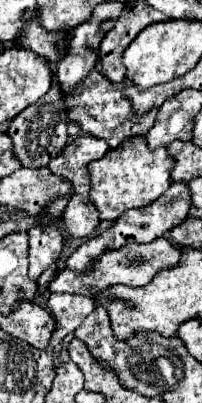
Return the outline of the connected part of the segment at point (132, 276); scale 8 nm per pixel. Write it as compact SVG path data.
M157 238L149 244L127 244L125 248L119 248L117 252L105 252L101 260L97 260L97 268L93 268L91 276L77 276L73 272L61 270L61 274L49 284L49 292L71 292L71 294L81 294L95 298L97 292L105 290L107 286L113 284L125 284L125 286L145 286L149 280L155 278L155 274L163 268L173 268L181 260L181 250L175 248L167 238Z

